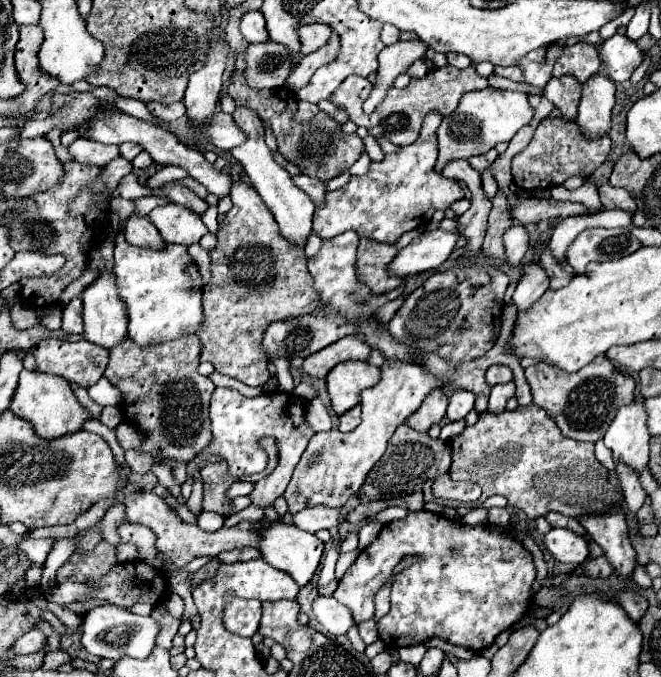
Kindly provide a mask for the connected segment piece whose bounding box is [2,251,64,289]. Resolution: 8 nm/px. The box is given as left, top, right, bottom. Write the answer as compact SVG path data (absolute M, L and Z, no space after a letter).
M20 251L18 257L14 257L2 271L2 289L20 281L22 277L42 277L42 275L56 273L62 265L64 265L62 255L42 255L42 253Z

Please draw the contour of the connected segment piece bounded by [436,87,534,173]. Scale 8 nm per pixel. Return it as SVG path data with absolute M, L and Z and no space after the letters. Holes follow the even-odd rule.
M494 87L466 93L460 99L458 109L452 115L446 115L442 125L436 131L439 150L436 171L442 172L444 166L448 165L450 161L482 155L488 149L496 147L498 141L510 141L520 127L530 123L532 115L534 115L534 111L528 103L526 93L502 91L502 89L494 89ZM446 151L450 151L450 155ZM452 155L454 155L454 159L452 159Z

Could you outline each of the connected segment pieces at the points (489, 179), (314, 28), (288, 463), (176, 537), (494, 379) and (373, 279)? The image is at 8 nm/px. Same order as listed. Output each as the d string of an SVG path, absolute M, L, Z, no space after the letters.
M488 169L482 173L482 183L484 183L486 195L492 199L492 197L496 195L496 191L498 191L498 185L496 185L496 179L494 179L494 175L492 175Z
M310 23L310 25L302 25L298 29L298 37L300 37L300 51L306 55L306 53L312 53L316 49L320 49L328 37L330 37L332 29L328 25L322 25L322 23Z
M216 387L216 391L212 395L212 403L210 403L210 419L212 419L214 441L210 447L204 449L202 455L206 455L206 453L222 455L228 461L228 475L234 479L242 479L242 477L264 471L268 465L268 457L266 457L266 451L260 447L260 439L266 435L276 437L278 453L280 453L278 465L268 477L260 479L256 483L254 491L250 493L250 497L254 499L254 505L258 505L262 509L266 505L274 503L276 497L280 497L284 493L296 463L300 461L310 437L314 435L314 431L306 423L306 401L292 393L282 393L282 391L262 393L254 399L250 399L250 397L240 395L234 389Z
M152 491L148 493L130 493L126 495L124 499L120 499L124 505L126 505L126 519L128 521L134 521L134 523L140 523L140 525L146 525L154 531L156 535L156 547L164 553L164 557L172 563L172 567L176 569L182 569L184 565L188 565L194 557L202 557L202 555L208 555L208 557L216 557L220 551L230 551L234 547L256 547L258 545L258 525L260 523L252 523L252 521L242 521L240 525L236 527L222 527L220 531L214 531L214 533L206 533L202 531L196 523L184 523L180 519L180 515L170 509L166 505L166 501L158 495L154 495Z
M492 365L492 367L486 371L486 381L488 381L490 385L508 383L508 381L512 381L512 369L506 367L506 365Z
M368 237L360 239L358 247L358 275L374 293L388 293L396 289L402 279L388 271L388 265L396 257L396 245L380 243Z

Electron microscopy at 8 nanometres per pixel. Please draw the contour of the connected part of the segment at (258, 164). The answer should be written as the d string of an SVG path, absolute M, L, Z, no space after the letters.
M236 107L236 111L232 113L234 117L234 123L244 131L246 135L246 141L234 149L230 149L230 155L242 163L246 175L250 177L254 189L258 191L258 195L262 197L262 201L266 203L266 207L272 211L272 215L276 217L278 225L280 225L280 231L282 235L292 241L294 245L300 245L304 247L306 245L306 237L312 233L312 215L314 215L314 203L310 201L310 197L298 189L294 183L292 183L292 177L290 173L280 167L276 161L274 161L274 155L272 151L268 149L268 145L264 143L264 127L262 127L262 121L258 117L258 113L250 107Z

